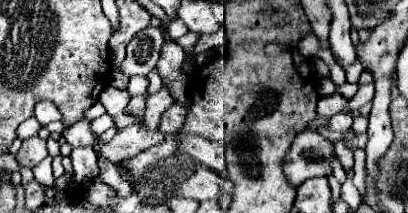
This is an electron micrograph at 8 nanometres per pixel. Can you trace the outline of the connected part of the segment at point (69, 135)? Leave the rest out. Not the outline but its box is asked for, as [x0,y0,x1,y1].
[63,120,97,148]

